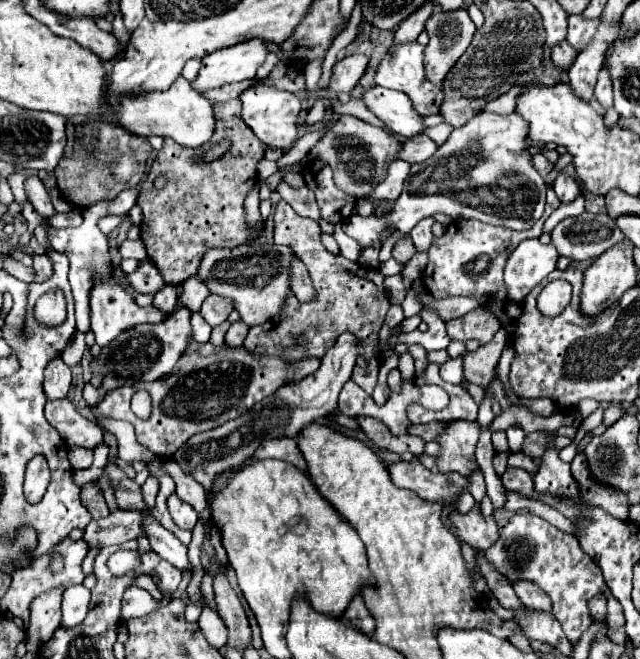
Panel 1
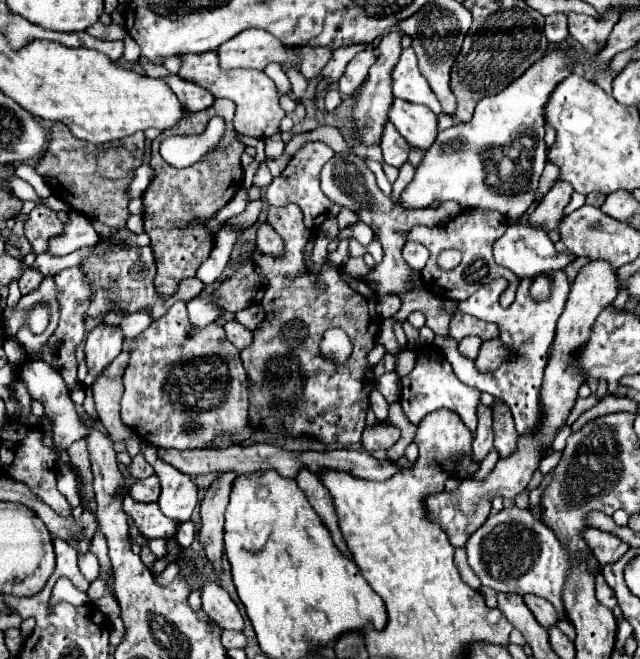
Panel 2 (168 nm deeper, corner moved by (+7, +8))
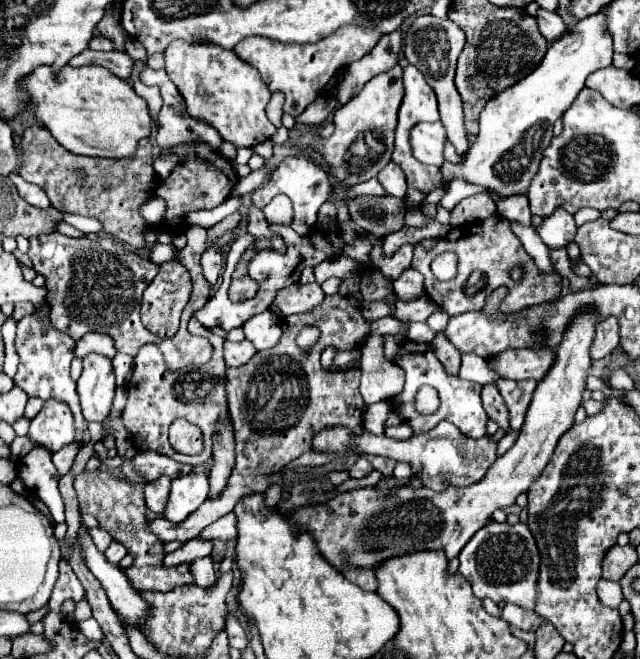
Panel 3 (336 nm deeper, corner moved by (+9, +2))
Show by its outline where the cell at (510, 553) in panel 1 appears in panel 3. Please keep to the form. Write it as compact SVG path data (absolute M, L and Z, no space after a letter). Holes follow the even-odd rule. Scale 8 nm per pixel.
M487 523L461 549L459 561L459 573L471 583L475 597L491 597L495 603L505 601L523 609L533 609L537 603L537 573L541 555L535 537L525 523Z

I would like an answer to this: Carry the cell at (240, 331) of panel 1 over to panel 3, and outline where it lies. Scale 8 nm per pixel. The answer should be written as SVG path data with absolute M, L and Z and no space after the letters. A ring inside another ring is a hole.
M243 339L243 341L225 341L225 363L229 367L239 367L243 363L247 363L253 355L255 355L255 347L251 341Z

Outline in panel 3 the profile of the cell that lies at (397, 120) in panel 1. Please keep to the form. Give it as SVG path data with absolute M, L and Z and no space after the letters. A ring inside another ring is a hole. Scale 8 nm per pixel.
M441 121L437 123L417 123L409 133L409 143L413 149L413 157L427 165L443 163L443 143L445 129Z

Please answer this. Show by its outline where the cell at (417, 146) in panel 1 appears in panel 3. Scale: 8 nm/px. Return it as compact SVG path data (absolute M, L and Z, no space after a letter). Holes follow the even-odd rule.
M389 161L389 165L383 167L377 177L379 177L379 183L385 187L387 195L395 195L399 199L405 197L405 189L407 189L405 173L401 173L399 165L393 165L393 161Z

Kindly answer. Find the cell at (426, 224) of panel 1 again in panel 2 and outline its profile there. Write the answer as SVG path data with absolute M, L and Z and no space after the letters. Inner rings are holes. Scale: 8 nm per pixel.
M405 243L405 247L403 247L403 259L405 259L405 263L411 269L421 271L425 267L427 259L429 259L429 251L423 245L419 245L419 243Z

